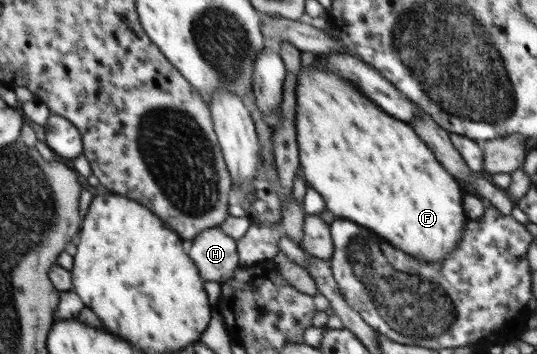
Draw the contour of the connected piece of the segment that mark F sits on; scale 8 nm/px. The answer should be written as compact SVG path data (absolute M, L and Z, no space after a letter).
M303 52L301 56L295 123L299 169L305 181L321 195L326 208L337 218L371 229L423 263L446 259L458 247L467 220L463 211L465 194L458 180L443 168L407 122L397 121L378 105L375 107L375 102L359 93L354 83L330 71L319 54Z

